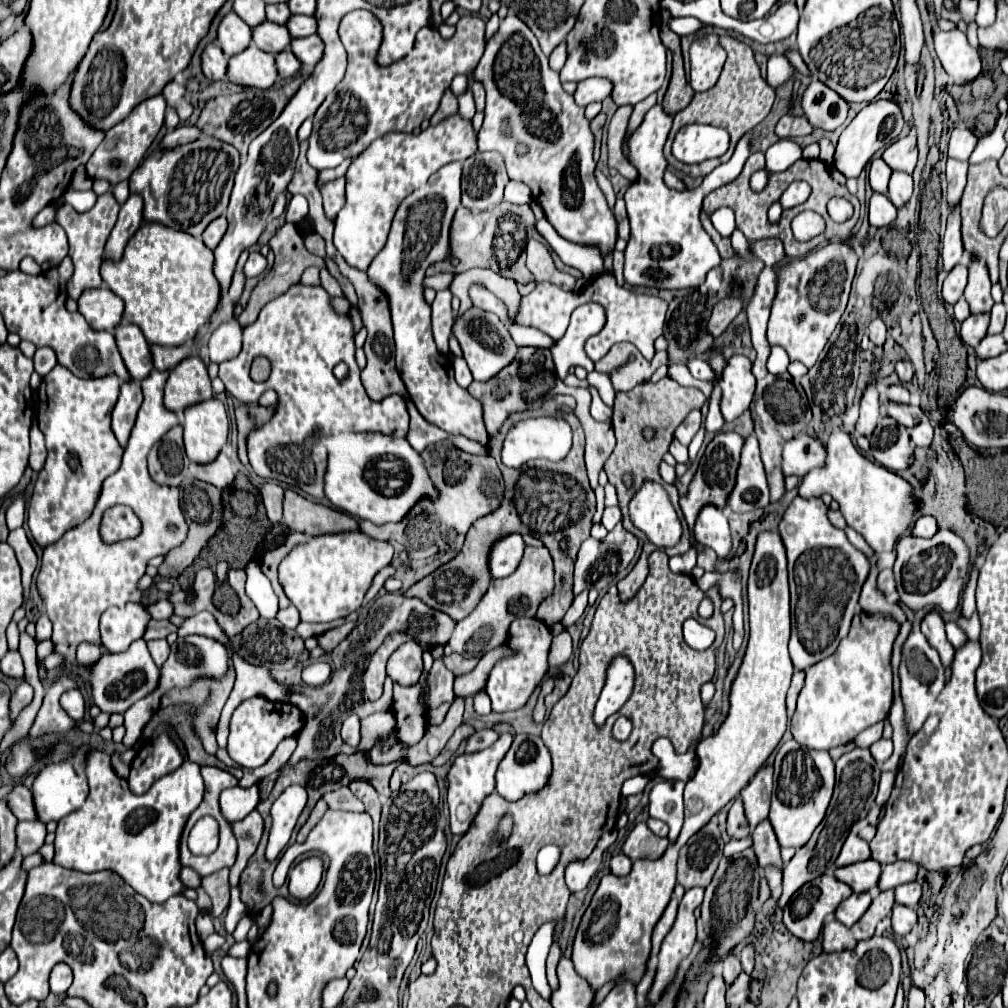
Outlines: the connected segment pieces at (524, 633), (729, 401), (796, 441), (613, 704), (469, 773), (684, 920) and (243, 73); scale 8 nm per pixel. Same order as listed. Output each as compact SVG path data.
M518 618L510 626L508 646L516 648L518 654L514 658L506 658L494 666L494 672L490 672L490 680L486 682L486 694L492 700L494 712L506 712L506 710L518 710L522 708L532 692L542 684L542 680L548 676L548 654L552 644L552 630L548 624L544 624L538 618Z
M732 356L728 360L728 366L724 368L722 378L722 414L726 422L736 420L742 412L748 410L752 396L754 396L754 374L752 374L752 362L746 356Z
M800 434L784 444L782 458L784 458L782 460L784 476L788 474L804 476L806 472L810 472L810 468L818 468L824 464L826 450L816 438L808 434Z
M620 654L614 656L608 664L606 684L602 688L600 700L594 710L594 722L598 726L602 726L610 714L618 712L626 704L626 700L632 694L634 682L636 682L636 676L634 676L632 662L626 656L620 656Z
M504 733L499 736L496 744L492 744L486 750L456 756L456 760L450 768L450 774L448 774L448 806L450 806L450 830L452 830L452 834L464 834L470 828L470 824L474 822L478 810L482 808L484 798L494 792L496 768L498 768L500 760L504 758L504 754L508 752L512 742L512 734Z
M690 888L686 890L680 908L678 918L674 922L674 928L668 932L668 936L662 942L662 950L658 954L658 970L652 982L652 988L646 996L646 1004L654 1006L662 994L668 990L668 986L674 982L678 964L688 958L692 952L692 946L696 942L696 916L694 908L702 904L704 888Z
M250 44L250 48L246 48L246 52L240 52L238 56L232 56L228 60L226 78L234 84L268 90L278 80L276 58L272 54L262 52L254 44Z

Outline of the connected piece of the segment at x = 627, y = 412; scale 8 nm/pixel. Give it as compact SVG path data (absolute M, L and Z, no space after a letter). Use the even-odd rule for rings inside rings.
M668 376L662 378L658 384L644 382L644 384L638 384L630 392L616 394L616 406L614 406L614 416L612 416L612 428L616 432L616 448L604 466L606 466L606 474L610 478L610 484L614 484L618 490L622 510L628 510L628 502L634 496L634 490L646 478L662 484L668 490L672 504L678 504L678 488L674 484L668 484L662 480L662 476L658 474L658 466L662 462L662 456L668 452L668 446L670 446L676 426L680 426L682 420L692 410L700 410L704 406L704 402L706 402L706 396L698 388L684 388L680 384L674 384L674 380ZM644 426L658 428L658 434L654 440L648 442L642 438ZM624 474L632 476L632 480L634 480L632 488L628 488L624 484Z

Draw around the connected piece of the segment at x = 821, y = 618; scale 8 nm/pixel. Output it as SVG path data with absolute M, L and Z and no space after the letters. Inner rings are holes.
M796 496L788 506L780 526L780 536L786 546L788 572L790 572L790 596L792 596L792 636L790 636L790 658L796 670L808 670L816 662L828 658L848 634L854 612L858 610L858 598L862 584L870 572L870 560L850 544L844 530L836 528L828 520L828 506L822 498Z

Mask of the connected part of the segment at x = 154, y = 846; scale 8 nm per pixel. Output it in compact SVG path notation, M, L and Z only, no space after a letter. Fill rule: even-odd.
M94 750L88 756L86 772L90 796L78 812L72 812L58 822L54 840L56 854L52 862L78 872L114 870L138 894L156 904L182 894L186 884L180 878L180 838L190 814L200 806L204 798L200 766L184 760L176 772L156 780L154 786L142 796L130 792L128 782L114 772L110 754L106 752ZM152 808L154 812L136 812Z

